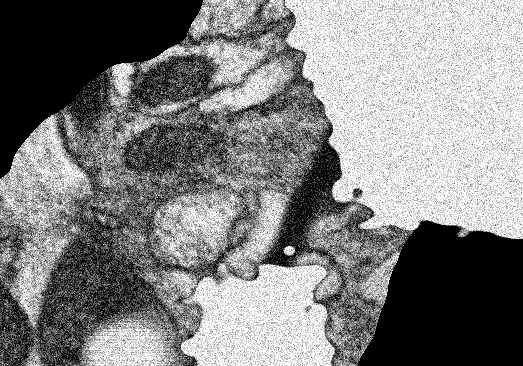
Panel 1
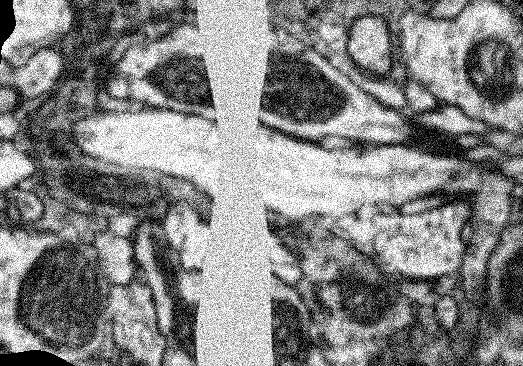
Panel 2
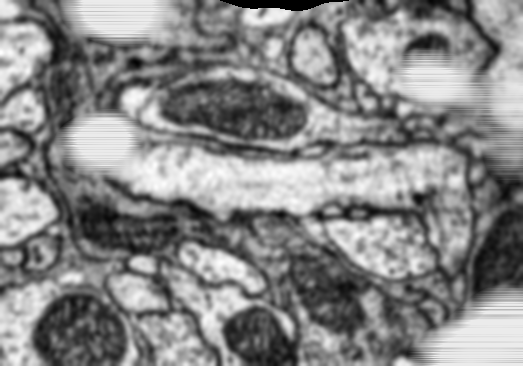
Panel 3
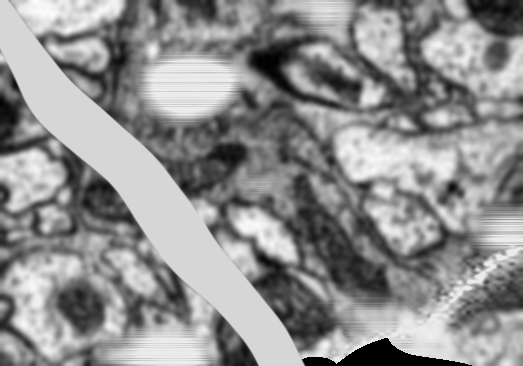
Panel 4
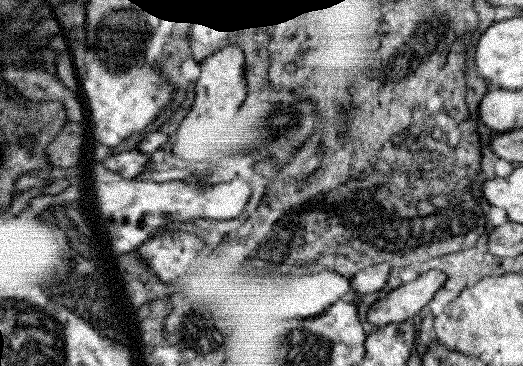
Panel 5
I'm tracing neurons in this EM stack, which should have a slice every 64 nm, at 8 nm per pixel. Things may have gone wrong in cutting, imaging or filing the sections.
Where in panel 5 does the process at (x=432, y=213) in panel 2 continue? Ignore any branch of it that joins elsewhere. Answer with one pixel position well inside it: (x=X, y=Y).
(x=170, y=254)

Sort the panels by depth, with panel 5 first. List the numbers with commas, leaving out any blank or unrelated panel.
5, 4, 1, 3, 2

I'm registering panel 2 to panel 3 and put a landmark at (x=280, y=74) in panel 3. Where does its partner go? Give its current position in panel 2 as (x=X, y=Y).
(x=334, y=57)

